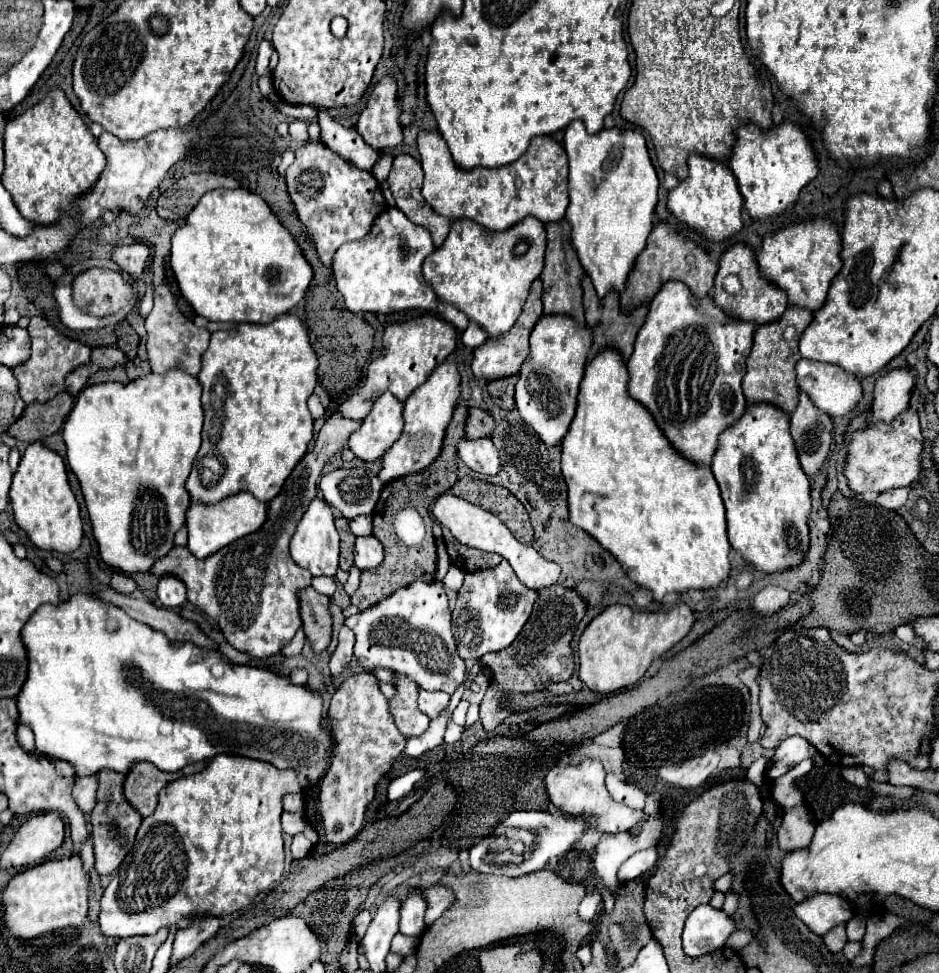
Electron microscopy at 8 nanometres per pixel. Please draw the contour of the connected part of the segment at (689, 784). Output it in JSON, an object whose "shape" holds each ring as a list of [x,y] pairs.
{"shape":[[[708,751],[700,757],[692,757],[678,765],[666,765],[658,769],[658,777],[670,785],[678,785],[684,789],[700,787],[718,767],[720,757],[716,751]]]}

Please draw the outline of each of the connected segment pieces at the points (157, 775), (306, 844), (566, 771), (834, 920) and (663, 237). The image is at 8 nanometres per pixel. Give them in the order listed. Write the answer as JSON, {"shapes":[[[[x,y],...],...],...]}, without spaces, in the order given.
{"shapes":[[[[140,761],[124,777],[124,797],[142,817],[148,817],[154,813],[158,791],[166,783],[170,783],[186,773],[188,773],[186,769],[178,771],[178,773],[164,773],[156,765],[148,763],[148,761]]],[[[300,833],[300,835],[294,835],[294,841],[292,841],[292,857],[294,859],[302,859],[310,853],[310,847],[312,843]]],[[[586,759],[582,761],[580,765],[556,765],[548,771],[546,775],[546,791],[548,791],[548,797],[550,801],[564,813],[590,813],[590,815],[598,815],[600,817],[600,823],[598,823],[598,831],[592,831],[588,835],[584,835],[584,839],[580,839],[574,849],[576,851],[584,851],[588,855],[594,855],[594,845],[596,845],[596,839],[600,837],[600,833],[608,831],[608,833],[620,833],[620,831],[628,831],[632,827],[636,827],[642,819],[644,819],[644,811],[638,811],[638,809],[632,809],[628,805],[622,805],[622,803],[616,803],[608,789],[606,789],[606,783],[604,783],[604,777],[606,777],[606,771],[602,767],[600,761],[596,759]]],[[[818,893],[796,903],[794,913],[808,925],[810,931],[816,931],[816,935],[824,935],[838,923],[846,923],[852,919],[852,905],[840,895]]],[[[658,223],[648,237],[648,245],[640,253],[638,263],[632,269],[632,275],[628,277],[626,293],[620,297],[620,311],[632,313],[642,303],[648,303],[650,299],[654,299],[656,293],[662,289],[662,285],[668,281],[682,281],[684,285],[688,285],[688,289],[696,299],[708,297],[714,289],[716,271],[718,271],[718,265],[710,261],[708,253],[702,247],[674,233],[674,229],[668,223]]]]}

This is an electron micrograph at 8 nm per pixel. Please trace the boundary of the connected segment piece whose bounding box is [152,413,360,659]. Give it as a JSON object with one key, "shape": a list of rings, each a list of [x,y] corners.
{"shape":[[[336,413],[326,419],[324,427],[318,431],[314,451],[308,451],[298,461],[282,491],[268,503],[268,517],[264,521],[264,527],[226,545],[208,559],[196,559],[186,547],[172,547],[172,551],[160,557],[152,567],[156,577],[172,573],[182,579],[188,587],[188,601],[220,625],[224,637],[232,647],[248,651],[252,657],[258,659],[272,657],[290,643],[290,639],[302,625],[296,591],[300,587],[308,587],[312,575],[292,563],[288,545],[298,527],[298,521],[316,497],[324,463],[340,451],[350,433],[358,427],[360,421],[344,419]]]}

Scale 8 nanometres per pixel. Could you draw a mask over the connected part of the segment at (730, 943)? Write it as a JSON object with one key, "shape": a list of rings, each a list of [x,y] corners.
{"shape":[[[737,930],[728,938],[726,946],[736,951],[745,947],[754,938],[754,934],[750,931]]]}

